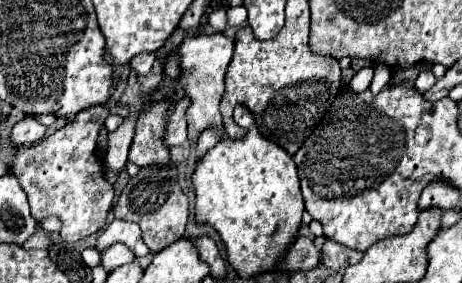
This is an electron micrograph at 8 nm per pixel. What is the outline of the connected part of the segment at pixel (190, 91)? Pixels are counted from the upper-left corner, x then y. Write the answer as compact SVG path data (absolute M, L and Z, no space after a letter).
M221 32L213 36L203 36L203 34L193 36L181 44L181 84L185 88L185 96L193 100L193 104L187 110L189 140L199 138L199 134L207 128L213 128L217 130L219 136L223 136L219 102L223 96L223 78L233 56L233 48L235 48L235 40Z

